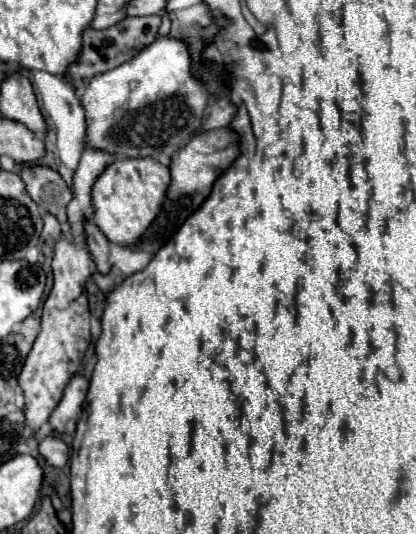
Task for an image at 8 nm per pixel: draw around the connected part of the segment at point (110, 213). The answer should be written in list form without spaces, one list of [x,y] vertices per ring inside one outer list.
[[[153,157],[115,159],[91,189],[93,221],[117,245],[133,245],[157,217],[169,185],[169,169]]]

